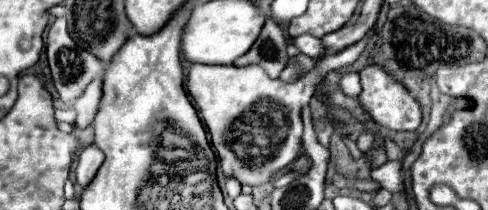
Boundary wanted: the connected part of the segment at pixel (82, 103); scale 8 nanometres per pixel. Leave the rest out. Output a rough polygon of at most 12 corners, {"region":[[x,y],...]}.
{"region":[[102,76],[74,102],[78,128],[92,124],[102,98]]}

